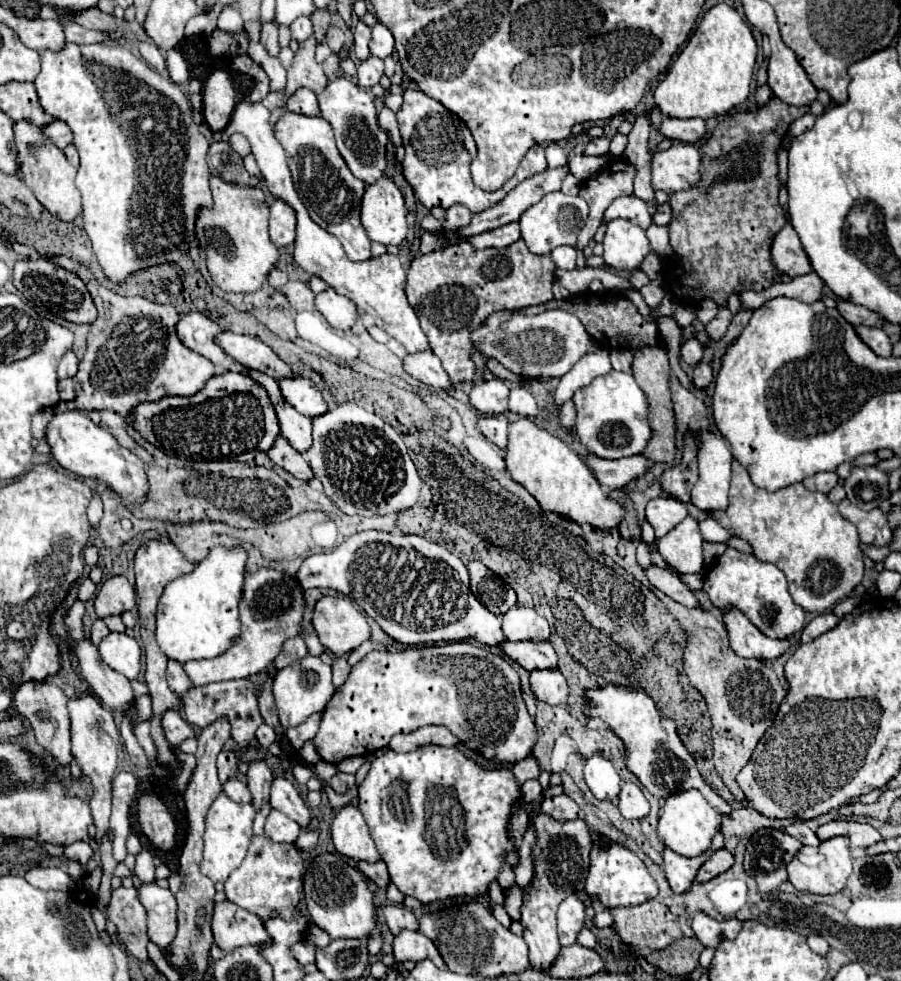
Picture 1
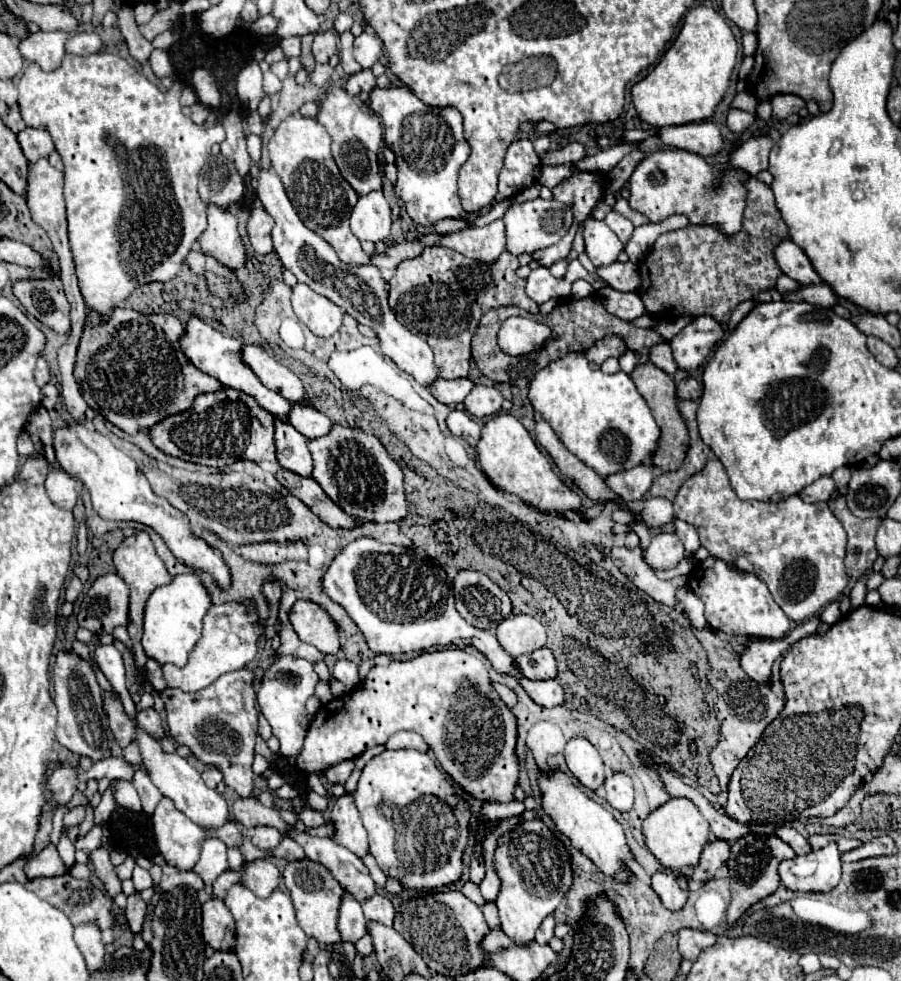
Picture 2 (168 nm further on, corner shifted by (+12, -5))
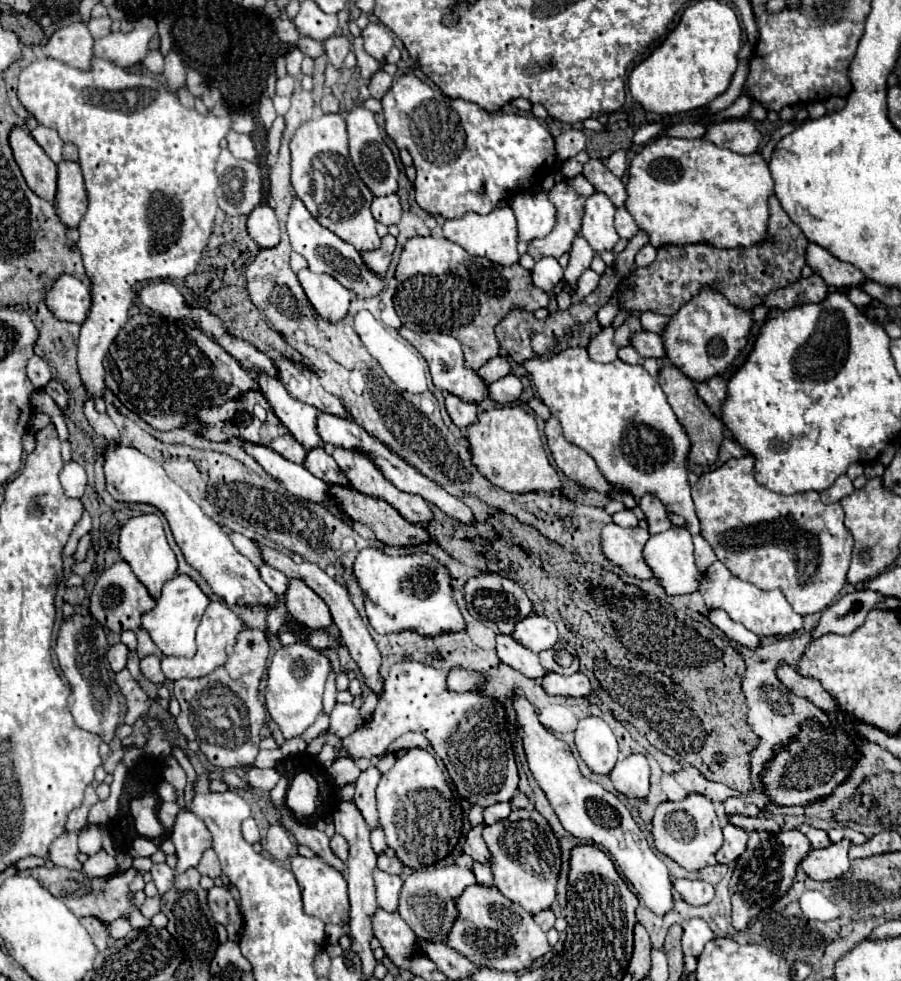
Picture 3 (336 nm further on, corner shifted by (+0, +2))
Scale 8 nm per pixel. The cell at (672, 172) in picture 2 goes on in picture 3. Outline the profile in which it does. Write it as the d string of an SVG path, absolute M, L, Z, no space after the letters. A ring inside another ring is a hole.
M659 136L653 142L645 144L641 152L629 164L629 182L627 182L627 200L625 208L637 222L641 230L649 234L649 244L661 248L665 244L685 246L705 242L715 248L737 248L753 246L765 242L767 222L769 222L769 198L775 194L775 182L767 168L767 162L761 154L741 156L727 148L719 148L705 138L687 140Z

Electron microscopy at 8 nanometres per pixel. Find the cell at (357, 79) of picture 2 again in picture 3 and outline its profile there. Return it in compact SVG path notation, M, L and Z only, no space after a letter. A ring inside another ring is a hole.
M379 70L379 72L369 80L371 96L377 98L377 100L381 100L391 86L393 86L393 78L391 78L387 72L383 72L383 70Z

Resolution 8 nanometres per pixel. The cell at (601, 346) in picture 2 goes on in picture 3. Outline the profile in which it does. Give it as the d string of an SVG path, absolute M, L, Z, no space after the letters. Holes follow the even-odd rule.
M777 196L769 200L771 220L769 220L769 238L761 244L749 248L733 248L733 250L719 250L709 244L687 244L687 246L663 246L657 250L657 258L645 266L635 268L627 280L633 282L633 288L625 288L623 284L615 292L619 298L621 310L629 310L631 314L623 322L619 330L615 330L615 346L623 348L629 346L629 338L633 332L641 332L639 316L645 310L673 316L687 300L691 300L703 284L713 286L717 292L723 292L731 304L739 308L751 310L771 290L785 288L801 278L801 270L805 266L805 250L807 238L803 236L801 228L791 222L787 212L781 208Z

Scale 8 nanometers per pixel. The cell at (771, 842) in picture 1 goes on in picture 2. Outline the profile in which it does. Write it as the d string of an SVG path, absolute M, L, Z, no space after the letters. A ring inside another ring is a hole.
M747 833L745 837L737 839L731 847L731 857L727 861L731 873L731 905L727 911L729 923L737 921L753 903L769 897L779 887L777 865L783 859L793 859L795 851L781 841L777 835L761 835L761 833Z

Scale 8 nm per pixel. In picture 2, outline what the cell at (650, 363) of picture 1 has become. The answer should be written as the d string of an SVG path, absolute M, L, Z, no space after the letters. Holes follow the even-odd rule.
M651 361L639 363L635 365L631 379L637 387L637 391L641 393L641 397L647 401L659 429L661 429L661 437L659 437L659 445L655 449L655 453L651 455L651 463L653 467L661 469L661 471L675 471L681 467L683 463L683 455L687 451L687 443L689 443L689 435L687 435L687 427L677 411L677 399L675 399L675 383L671 379L671 375L667 375L663 369L655 367Z

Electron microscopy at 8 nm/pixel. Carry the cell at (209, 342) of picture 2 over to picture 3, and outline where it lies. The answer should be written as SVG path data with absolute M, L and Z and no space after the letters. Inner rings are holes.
M257 376L261 384L261 392L271 404L273 412L281 420L281 424L293 434L293 438L305 448L323 448L323 440L317 434L317 416L319 410L311 408L309 404L303 404L299 400L293 400L281 380L271 380L269 376Z

